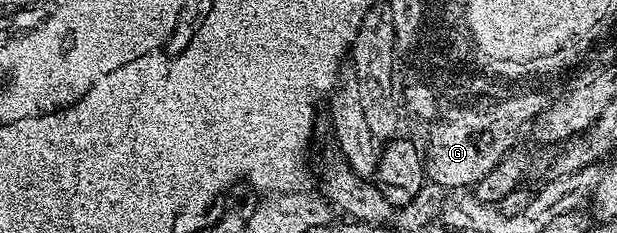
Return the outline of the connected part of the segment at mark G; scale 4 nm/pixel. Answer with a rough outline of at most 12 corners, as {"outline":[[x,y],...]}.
{"outline":[[539,94],[434,124],[426,178],[474,188],[543,112]]}

